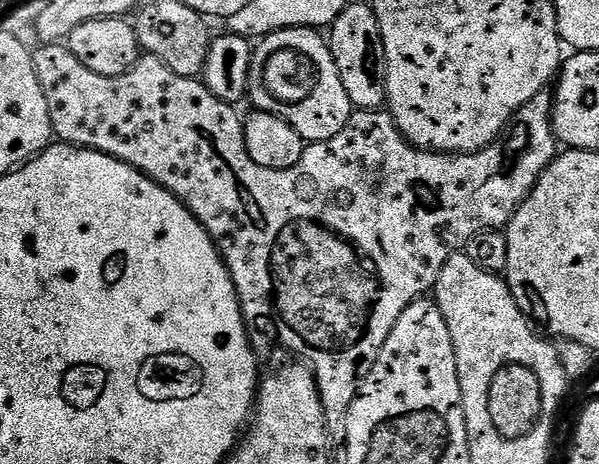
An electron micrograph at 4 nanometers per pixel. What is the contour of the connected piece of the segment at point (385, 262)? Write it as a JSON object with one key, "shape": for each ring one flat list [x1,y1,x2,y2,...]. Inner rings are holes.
{"shape":[[40,44,32,50,32,59,34,60,34,72,38,72,38,84,42,84,42,96,46,96,46,108,50,108,50,124,52,125,52,133,61,143,70,146,85,146,87,150,97,150,103,154,114,156,118,160,122,160,126,164,130,164,138,172,142,172,150,180,154,180,162,188,169,190,177,200,183,204,184,207,190,211,194,217,202,224,202,228,206,228,206,232,211,236,213,244,218,248,218,252,222,256,222,260,226,264,226,268,230,272,232,282,236,285,236,295,240,297,240,307,244,313,244,321,256,326,260,330,269,330,286,349,292,354,297,354,299,361,307,365,308,369,312,371,312,375,316,377,316,387,320,393,322,400,322,408,324,409,324,417,328,419,329,423,336,424,343,420,348,414,348,409,353,400,356,399,356,394,360,390,360,381,367,376,370,368,374,368,374,360,378,360,378,352,382,348,382,344,386,344,386,340,390,336,390,332,394,332,394,324,398,324,398,316,402,316,402,312,406,312,406,308,410,308,410,304,416,298,425,297,435,287,438,276,442,272,442,268,446,264,446,260,450,260,454,254,459,254,464,249,473,236,483,230,500,230,507,227,508,221,514,216,514,212,524,203,524,197,534,188,536,181,542,176,542,172,556,159,558,153,558,143,556,140,556,133,552,127,552,100,553,95,545,92,534,96,534,100,527,102,522,108,518,108,518,112,512,121,509,122,507,130,504,131,502,137,491,142,489,146,483,146,481,150,474,150,471,154,454,154,451,152,433,152,427,148,421,148,412,145,407,138,404,137,403,132,396,127,395,120,392,119,391,113,385,112,383,109,379,110,357,110,353,109,350,120,346,124,346,128,342,128,342,132,338,132,338,136,334,136,328,142,314,142,305,145,304,155,292,168,286,168,284,171,272,171,270,168,259,167,258,164,250,158,247,152,246,140,244,139,244,121,242,114,239,114,237,107,230,102,223,102,218,100,218,96,214,96,214,92,210,92,204,86,200,78,187,78,186,76,178,76,178,72,174,72,174,68,170,68,166,64,162,64,162,60,151,56,141,57,139,62,134,64,134,68,130,72,126,72,122,76,98,76,98,72,90,72,90,68,86,68,86,64,82,64,82,60,78,60,78,56,74,56,74,52,68,50,67,45,64,44]]}

